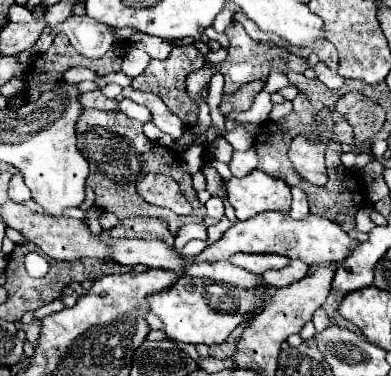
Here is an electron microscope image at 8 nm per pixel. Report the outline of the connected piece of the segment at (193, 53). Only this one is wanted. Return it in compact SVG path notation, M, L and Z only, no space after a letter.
M193 44L177 46L177 48L173 48L173 52L171 52L171 56L167 60L151 60L151 64L147 66L147 70L141 76L133 78L133 84L131 86L135 90L153 92L153 94L161 96L163 102L167 104L167 108L171 108L171 112L177 114L183 120L185 126L189 126L189 124L193 124L197 120L199 104L197 104L195 98L191 98L187 94L185 82L187 82L187 76L193 74L193 72L197 72L197 70L201 70L203 64L205 64L205 58L203 58L203 54Z

